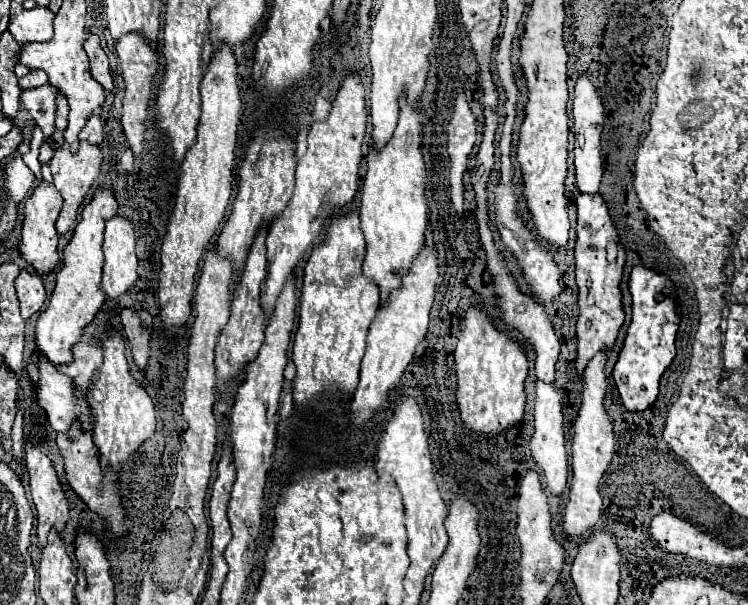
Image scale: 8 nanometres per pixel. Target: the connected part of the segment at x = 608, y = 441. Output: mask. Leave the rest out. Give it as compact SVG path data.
M606 347L592 357L584 369L582 375L582 407L574 423L574 441L572 441L572 483L570 483L570 499L566 503L566 513L564 513L564 533L568 539L582 537L588 531L596 527L600 521L600 507L602 507L602 497L598 491L600 479L604 475L604 469L610 465L612 455L614 455L614 431L612 431L612 421L604 409L604 395L606 395Z

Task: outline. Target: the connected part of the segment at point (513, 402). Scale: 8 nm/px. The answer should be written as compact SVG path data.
M472 305L466 311L454 361L458 375L458 407L468 429L496 435L522 419L526 405L524 379L528 375L528 357L518 341L494 327L482 305Z

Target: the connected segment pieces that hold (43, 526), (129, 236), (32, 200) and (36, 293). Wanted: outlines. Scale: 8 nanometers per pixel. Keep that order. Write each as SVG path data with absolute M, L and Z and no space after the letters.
M28 443L26 445L26 471L30 477L30 493L32 493L32 503L36 509L36 537L38 537L38 547L42 549L46 545L46 537L50 531L60 533L68 521L68 501L64 495L64 489L60 485L60 479L56 475L56 469L50 461L50 457L36 445L36 443Z
M112 217L106 221L104 233L104 275L102 289L108 297L126 293L138 279L136 259L136 237L128 219Z
M42 181L34 193L26 201L26 213L24 213L24 223L22 223L22 241L20 241L20 255L22 259L34 267L38 275L48 275L54 271L58 263L58 233L56 233L56 219L62 209L60 195L54 191L56 187L52 183Z
M20 271L18 279L16 279L16 291L18 291L20 311L22 311L24 319L30 319L44 307L46 291L42 285L42 279L36 273Z

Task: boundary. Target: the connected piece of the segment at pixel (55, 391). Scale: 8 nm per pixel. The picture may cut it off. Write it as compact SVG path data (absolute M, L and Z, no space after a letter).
M40 357L40 381L38 381L38 403L44 407L48 421L52 425L54 431L62 431L66 433L74 421L80 423L80 429L84 433L92 431L92 413L88 407L86 399L80 399L74 395L74 381L72 377L66 377L64 373L60 373L52 363L48 363L48 359Z

